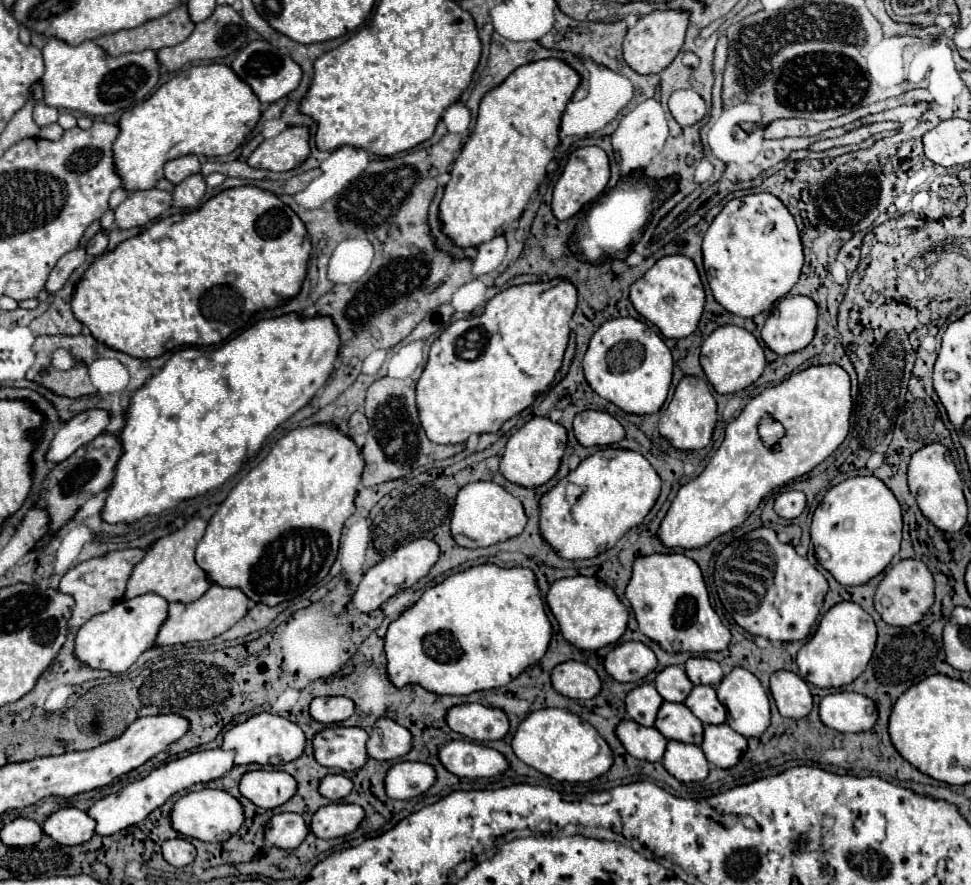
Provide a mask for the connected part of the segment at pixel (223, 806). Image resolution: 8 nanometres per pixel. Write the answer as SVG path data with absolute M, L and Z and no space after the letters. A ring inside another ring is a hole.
M202 789L202 791L192 791L180 797L176 805L172 807L170 817L178 833L186 837L196 837L200 841L216 843L216 841L226 841L234 833L238 833L238 829L244 823L244 807L236 797L232 797L230 793L222 789Z

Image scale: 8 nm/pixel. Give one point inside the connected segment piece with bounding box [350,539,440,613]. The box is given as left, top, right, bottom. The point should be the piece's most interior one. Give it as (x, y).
(410, 563)

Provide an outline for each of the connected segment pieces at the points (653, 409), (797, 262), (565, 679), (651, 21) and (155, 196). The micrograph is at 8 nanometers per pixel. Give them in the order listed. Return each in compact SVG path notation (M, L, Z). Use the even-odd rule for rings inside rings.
M620 317L606 321L592 335L582 367L590 387L626 413L658 413L668 397L672 381L672 353L658 333L638 319Z
M770 193L732 199L710 223L704 243L704 269L714 299L730 313L756 317L782 299L798 281L804 263L794 217Z
M568 661L554 669L552 687L570 699L594 699L602 689L602 681L590 665Z
M654 11L650 15L640 17L624 37L624 45L622 45L624 61L640 75L660 73L680 53L686 27L688 27L688 15L682 11Z
M156 187L148 191L134 191L114 211L116 225L118 229L144 227L160 219L162 213L168 211L170 207L172 207L172 195L168 191L160 191Z

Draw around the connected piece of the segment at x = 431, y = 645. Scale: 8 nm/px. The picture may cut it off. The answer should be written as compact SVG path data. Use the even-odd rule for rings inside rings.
M486 563L486 565L476 565L476 567L470 567L466 571L460 571L460 573L454 573L450 575L446 581L430 587L410 609L406 609L396 621L392 621L388 625L388 633L386 633L386 657L388 657L388 677L390 681L396 685L396 687L404 687L404 685L410 685L410 683L416 683L432 693L438 693L438 695L468 695L468 693L474 693L474 691L486 691L486 689L494 689L494 687L502 687L506 683L510 683L512 679L516 679L526 667L538 663L546 649L548 649L548 643L552 639L552 625L544 613L544 605L542 605L542 597L540 597L540 589L536 585L536 575L532 569L528 567L510 567L510 569L504 569L504 567L498 567L498 565L492 565L492 563Z

